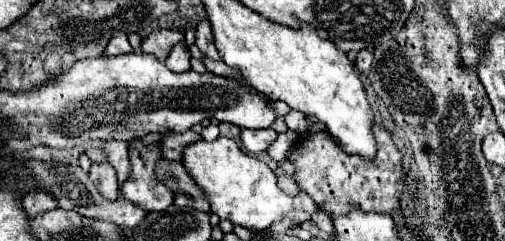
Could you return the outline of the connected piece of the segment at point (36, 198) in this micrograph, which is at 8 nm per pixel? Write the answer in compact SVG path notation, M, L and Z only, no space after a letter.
M31 190L25 196L23 206L27 206L27 214L31 214L31 218L35 218L35 214L43 214L47 210L57 208L57 200L53 198L53 194L47 194L47 190Z

